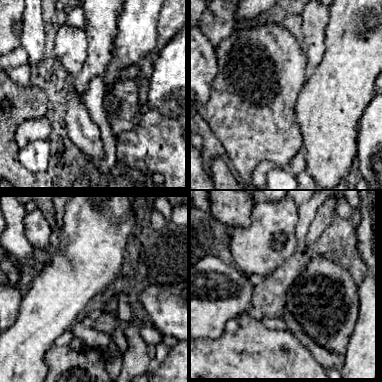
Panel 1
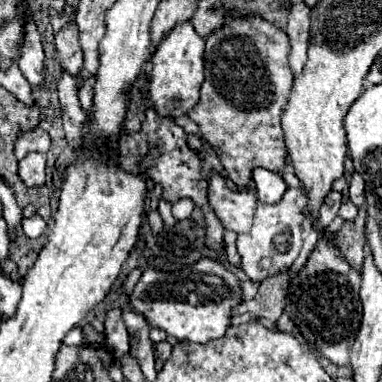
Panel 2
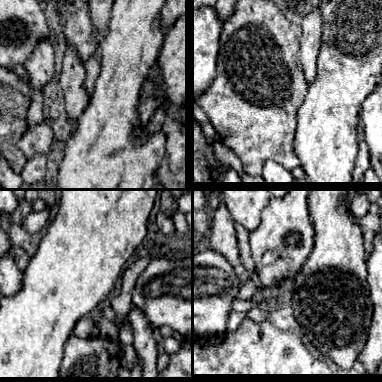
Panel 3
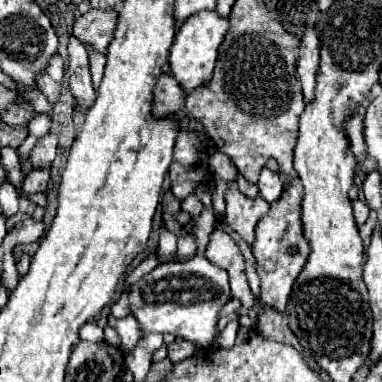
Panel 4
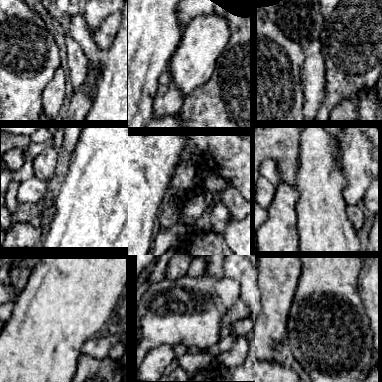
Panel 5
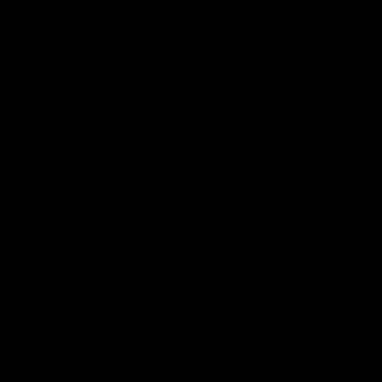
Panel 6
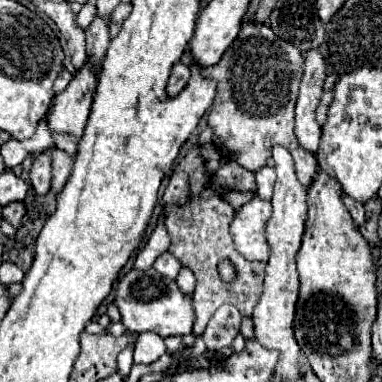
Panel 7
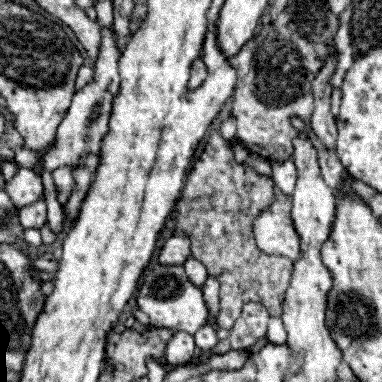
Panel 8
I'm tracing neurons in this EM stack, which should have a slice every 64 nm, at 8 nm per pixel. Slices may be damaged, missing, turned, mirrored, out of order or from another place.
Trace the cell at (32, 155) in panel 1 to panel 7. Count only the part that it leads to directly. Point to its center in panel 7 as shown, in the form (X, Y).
(7, 188)

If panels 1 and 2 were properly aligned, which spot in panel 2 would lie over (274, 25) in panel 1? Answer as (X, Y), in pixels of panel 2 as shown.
(261, 24)

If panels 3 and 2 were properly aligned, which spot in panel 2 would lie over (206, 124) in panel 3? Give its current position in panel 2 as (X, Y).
(193, 132)

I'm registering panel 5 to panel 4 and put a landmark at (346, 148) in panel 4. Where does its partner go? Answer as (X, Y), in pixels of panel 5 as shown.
(343, 155)

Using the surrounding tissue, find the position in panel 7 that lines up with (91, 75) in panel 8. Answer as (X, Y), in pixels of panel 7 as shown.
(75, 73)

